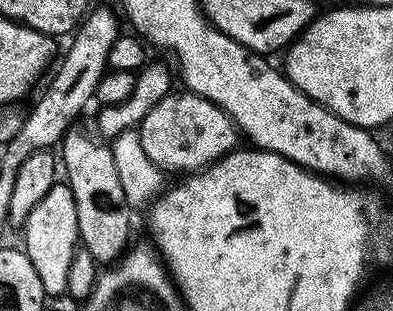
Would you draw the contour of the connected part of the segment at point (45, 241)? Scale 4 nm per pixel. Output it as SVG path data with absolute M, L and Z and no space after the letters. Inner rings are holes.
M53 184L51 191L47 191L43 199L39 199L31 215L27 215L27 219L23 222L23 229L25 229L23 252L31 259L39 279L46 283L52 283L52 281L64 283L69 274L71 259L81 239L79 219L75 215L75 195L69 184Z

